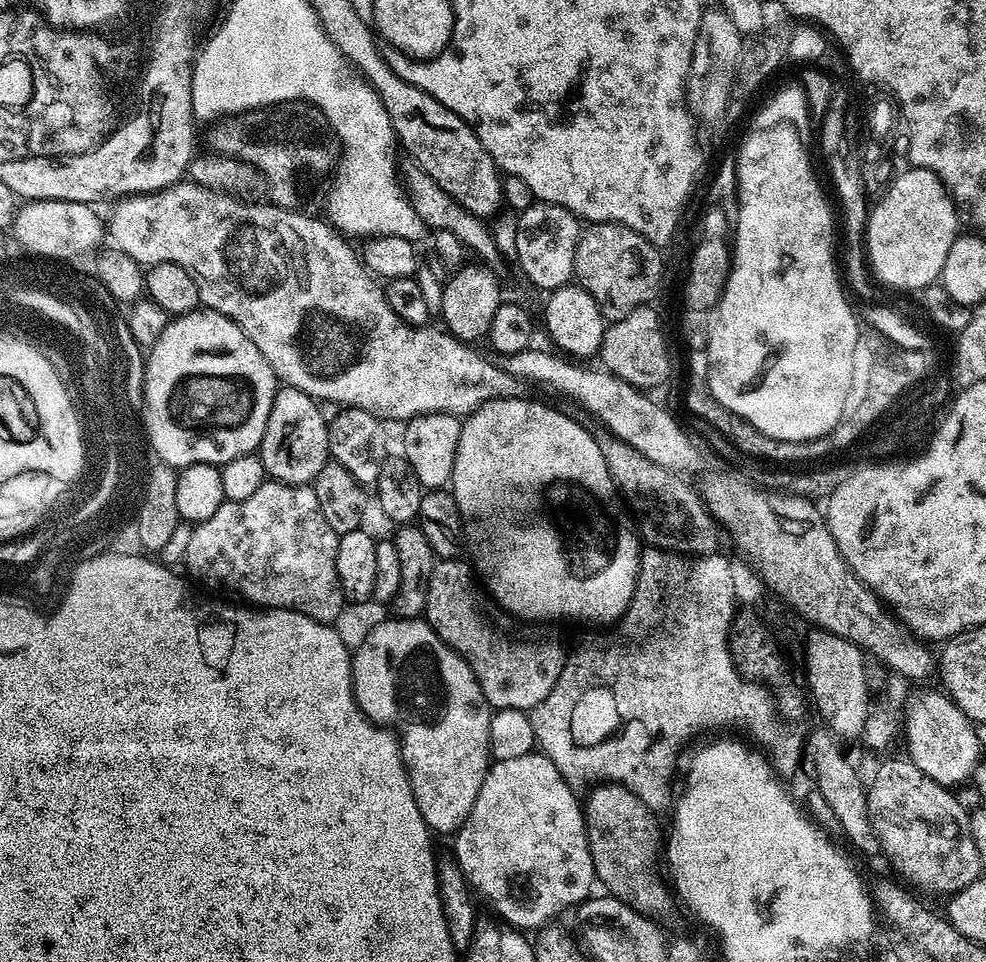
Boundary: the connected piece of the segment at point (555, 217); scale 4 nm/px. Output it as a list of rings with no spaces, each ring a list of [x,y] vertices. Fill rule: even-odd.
[[[534,202],[516,216],[518,268],[536,288],[560,288],[573,279],[574,250],[582,231],[581,221],[570,210],[557,204]]]

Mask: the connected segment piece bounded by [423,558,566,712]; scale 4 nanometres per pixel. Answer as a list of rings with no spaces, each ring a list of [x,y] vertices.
[[[460,558],[437,559],[430,574],[423,615],[447,648],[453,648],[472,667],[478,686],[482,686],[482,694],[493,709],[513,708],[528,712],[538,706],[538,702],[542,702],[542,698],[546,698],[550,690],[554,690],[554,682],[558,682],[558,674],[562,674],[564,669],[566,648],[564,652],[558,641],[547,640],[544,636],[523,636],[522,633],[516,632],[517,625],[485,595],[473,569],[469,565],[468,569],[462,561]]]

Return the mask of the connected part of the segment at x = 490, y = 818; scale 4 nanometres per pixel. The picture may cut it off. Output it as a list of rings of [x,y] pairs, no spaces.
[[[539,750],[522,754],[522,758],[506,758],[505,760],[489,763],[486,778],[482,778],[482,790],[478,790],[478,798],[474,798],[474,810],[470,810],[466,822],[454,834],[454,840],[456,840],[454,858],[458,862],[462,874],[468,879],[469,885],[479,895],[481,892],[492,903],[492,908],[496,911],[493,913],[499,919],[506,924],[512,925],[517,930],[529,930],[528,928],[539,930],[545,927],[549,922],[555,921],[552,919],[559,912],[566,911],[568,907],[571,909],[573,906],[579,906],[589,899],[590,893],[593,891],[593,889],[591,890],[592,884],[594,888],[597,883],[594,862],[590,858],[590,850],[588,849],[586,826],[584,825],[584,809],[581,801],[578,799],[577,793],[573,792],[572,787],[562,778],[562,774],[558,774],[558,766],[554,766],[554,762],[550,762],[550,758]]]

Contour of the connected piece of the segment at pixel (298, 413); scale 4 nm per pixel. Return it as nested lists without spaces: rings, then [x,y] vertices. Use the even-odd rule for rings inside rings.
[[[281,387],[270,406],[266,434],[258,449],[265,473],[284,484],[311,485],[322,466],[330,460],[327,432],[328,424],[321,419],[319,406],[313,397],[297,388]]]

